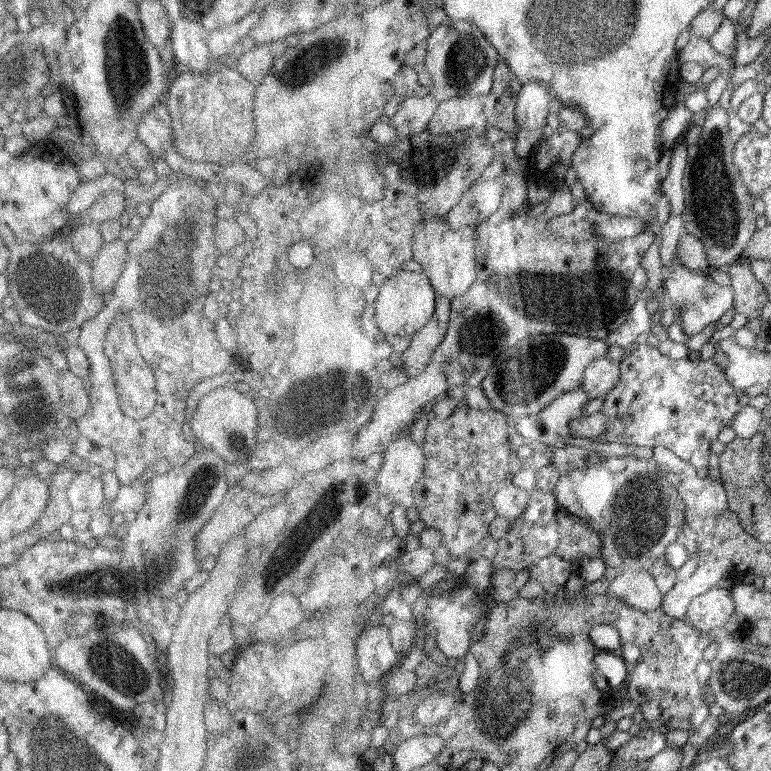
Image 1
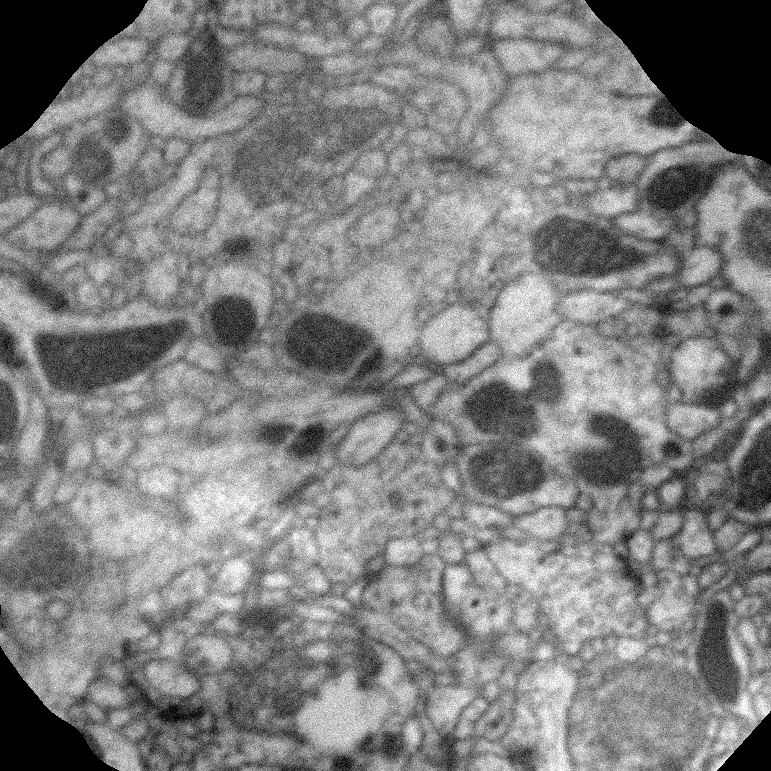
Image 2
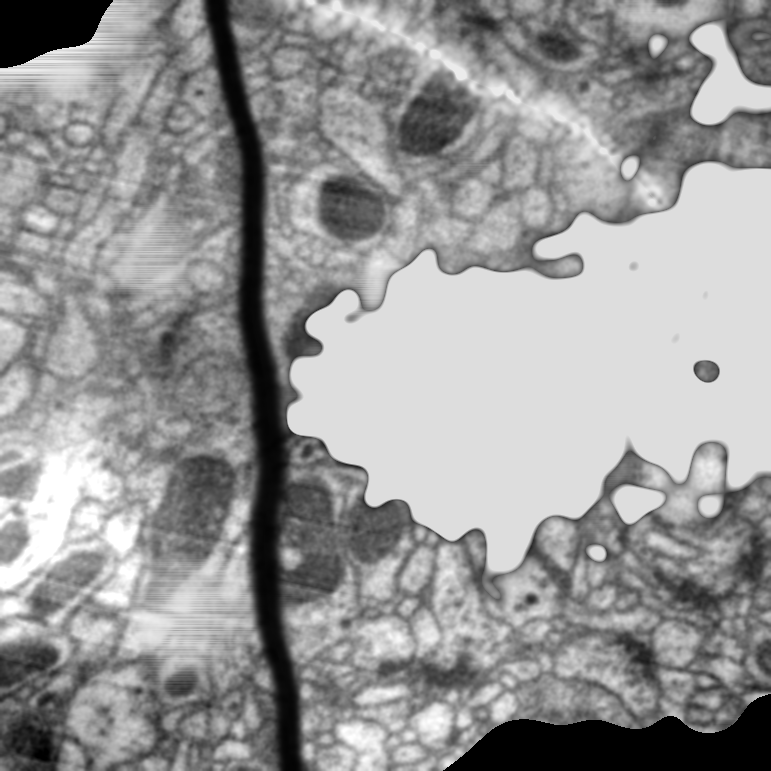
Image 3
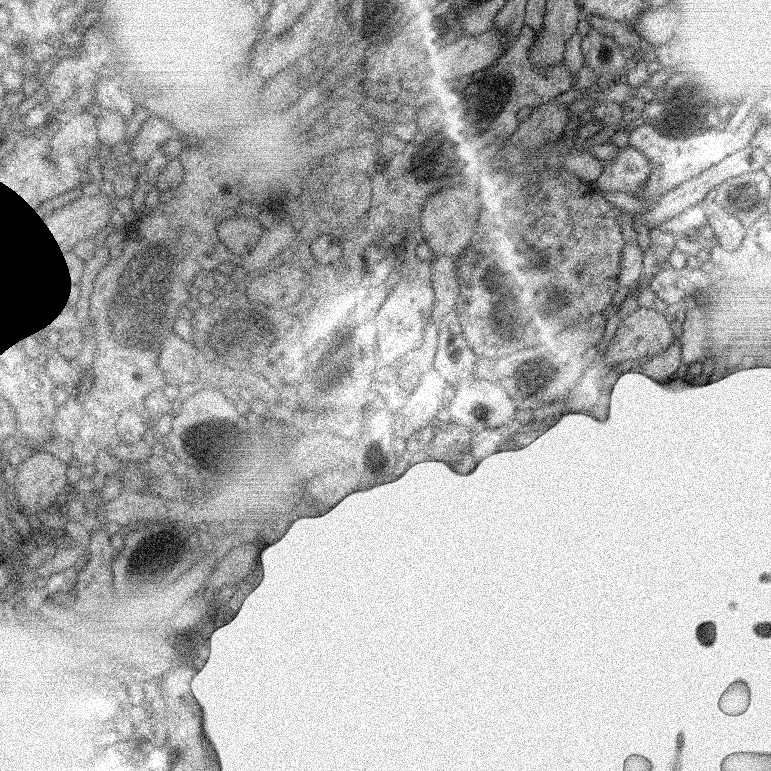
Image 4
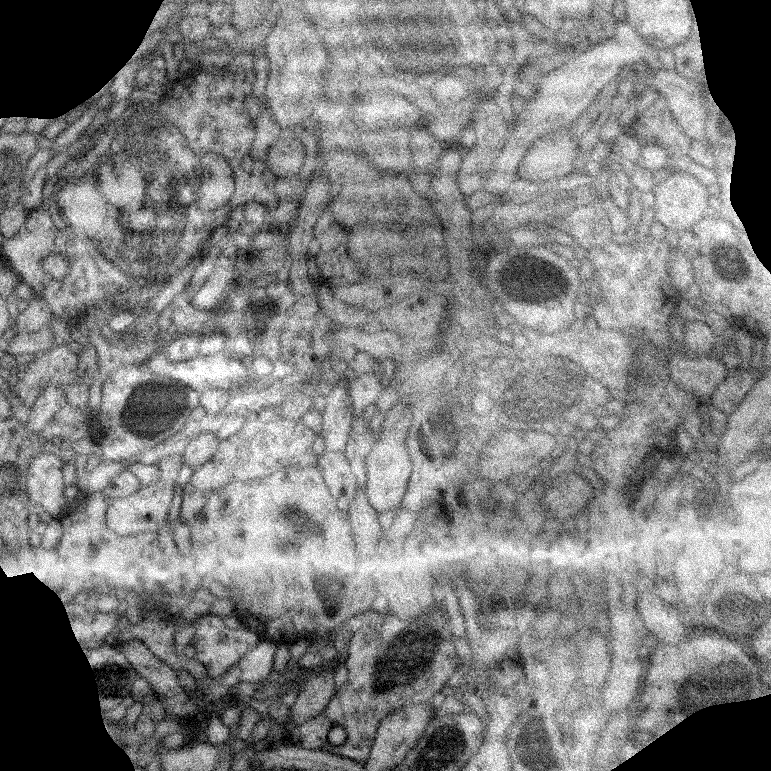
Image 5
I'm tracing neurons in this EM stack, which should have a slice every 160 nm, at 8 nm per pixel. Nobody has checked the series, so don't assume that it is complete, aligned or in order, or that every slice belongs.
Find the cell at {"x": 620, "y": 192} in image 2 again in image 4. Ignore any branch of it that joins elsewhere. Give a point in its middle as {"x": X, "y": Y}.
{"x": 469, "y": 55}

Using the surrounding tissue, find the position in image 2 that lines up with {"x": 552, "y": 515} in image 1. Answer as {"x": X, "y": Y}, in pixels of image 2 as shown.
{"x": 423, "y": 593}

